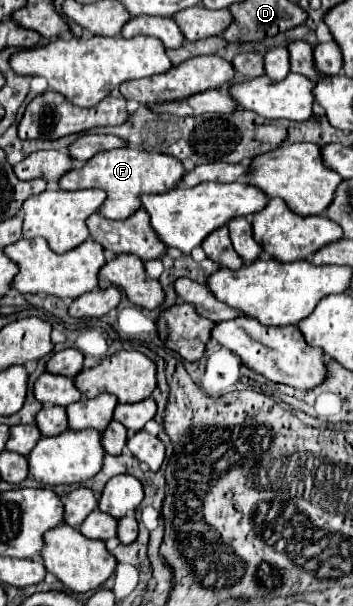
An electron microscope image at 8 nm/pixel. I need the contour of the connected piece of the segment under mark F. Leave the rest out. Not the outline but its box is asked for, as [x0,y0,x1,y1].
[60,147,186,219]

